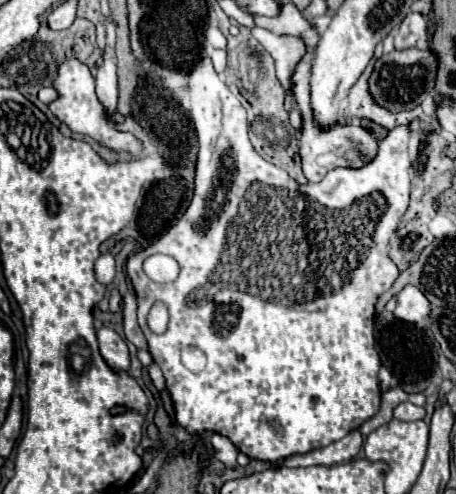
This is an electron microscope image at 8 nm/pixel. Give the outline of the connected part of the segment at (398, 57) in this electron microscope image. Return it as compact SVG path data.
M418 48L394 50L376 60L374 70L368 78L368 90L374 98L374 102L390 112L414 110L434 90L436 68L438 68L436 56L430 50L418 50Z

